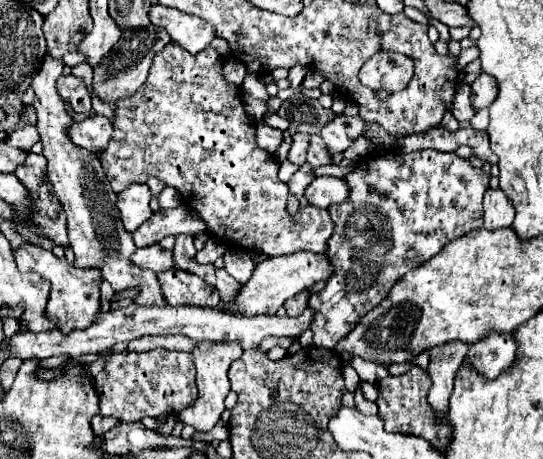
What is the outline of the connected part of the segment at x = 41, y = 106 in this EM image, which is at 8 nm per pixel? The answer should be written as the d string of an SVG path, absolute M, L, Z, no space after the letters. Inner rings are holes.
M49 52L43 56L43 62L33 76L31 88L35 90L33 108L37 112L37 130L43 142L43 156L47 158L47 176L53 184L57 198L61 200L65 214L67 214L67 230L69 242L75 252L75 266L77 268L91 268L91 264L99 264L103 278L113 286L115 292L123 292L127 288L139 288L139 296L135 302L139 306L155 304L165 306L157 276L147 270L137 268L131 262L131 254L135 252L135 244L131 234L125 232L123 224L119 224L119 212L115 212L115 192L107 184L103 176L103 168L99 164L97 154L91 154L83 148L75 148L71 140L65 136L67 124L73 122L73 116L65 110L65 104L59 100L55 80L63 72L63 60L53 58Z

